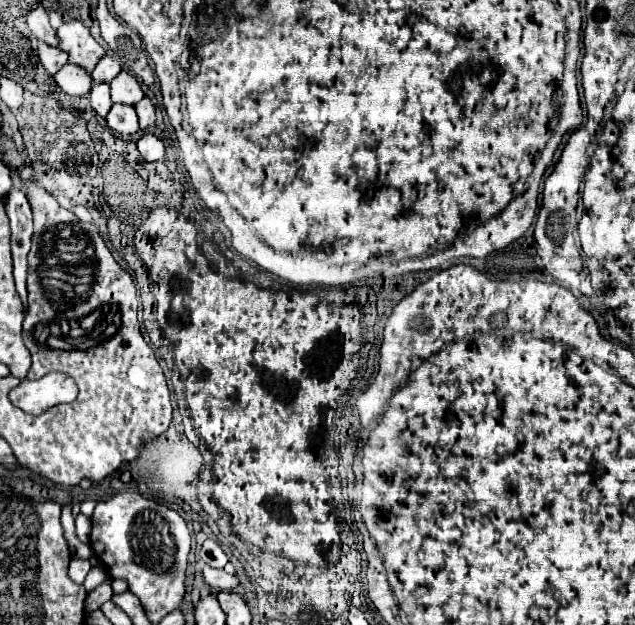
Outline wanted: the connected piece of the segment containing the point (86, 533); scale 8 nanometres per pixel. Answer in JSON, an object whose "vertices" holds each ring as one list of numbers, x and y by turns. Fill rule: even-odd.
{"vertices":[[80,513,80,515,76,515,74,521,76,521,76,537,78,537,82,543,90,545,90,519]]}

